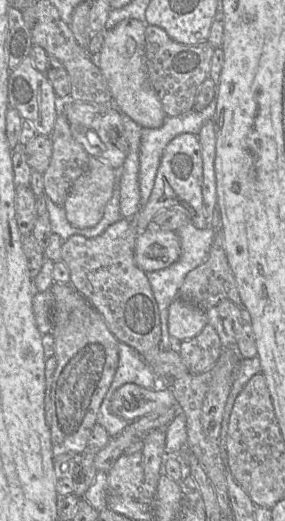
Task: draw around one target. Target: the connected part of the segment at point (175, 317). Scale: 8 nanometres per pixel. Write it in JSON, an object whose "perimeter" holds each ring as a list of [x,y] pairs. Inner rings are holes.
{"perimeter":[[[180,299],[170,304],[168,312],[169,334],[181,342],[197,336],[207,324],[204,311]]]}

